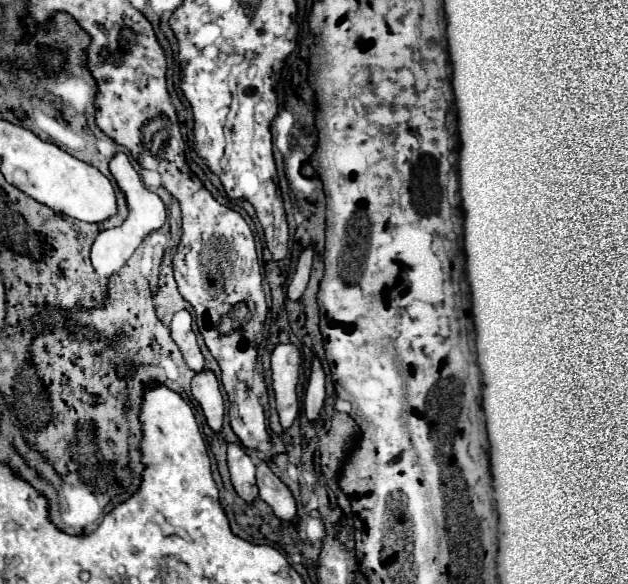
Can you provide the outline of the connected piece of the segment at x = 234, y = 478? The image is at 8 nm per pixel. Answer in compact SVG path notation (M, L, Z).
M229 444L227 462L229 462L231 482L235 486L235 492L247 504L255 502L259 498L259 490L257 490L257 484L255 484L255 462L237 444Z

